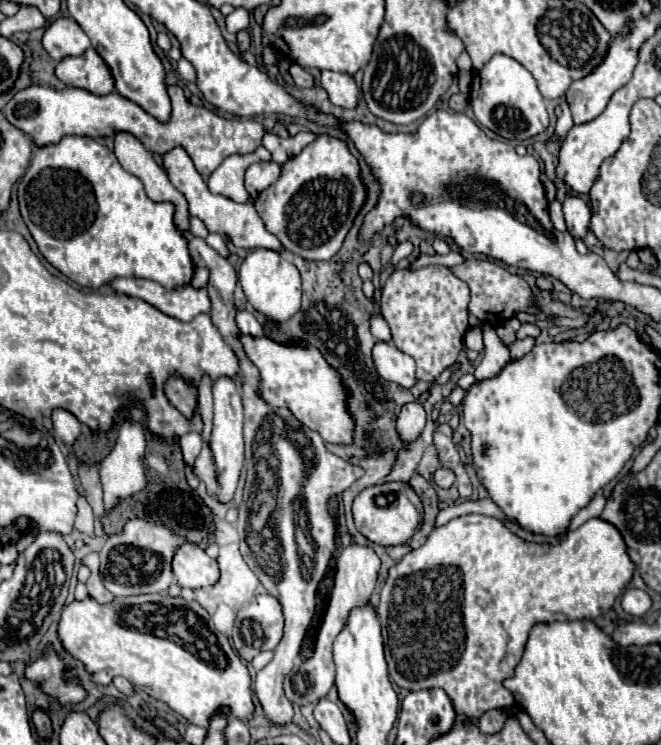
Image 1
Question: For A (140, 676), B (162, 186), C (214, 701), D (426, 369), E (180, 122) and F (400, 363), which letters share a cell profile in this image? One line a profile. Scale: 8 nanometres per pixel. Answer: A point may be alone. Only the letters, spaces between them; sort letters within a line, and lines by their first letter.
A C
B
D
E
F

